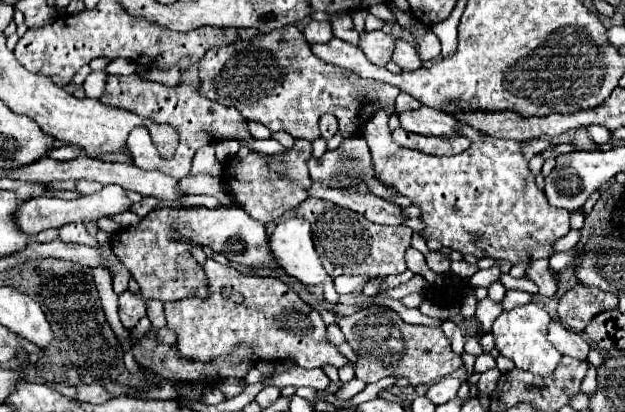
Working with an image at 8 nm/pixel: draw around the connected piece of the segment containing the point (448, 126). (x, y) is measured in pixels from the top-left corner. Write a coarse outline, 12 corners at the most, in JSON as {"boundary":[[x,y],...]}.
{"boundary":[[438,109],[400,113],[406,131],[458,137],[460,123]]}

